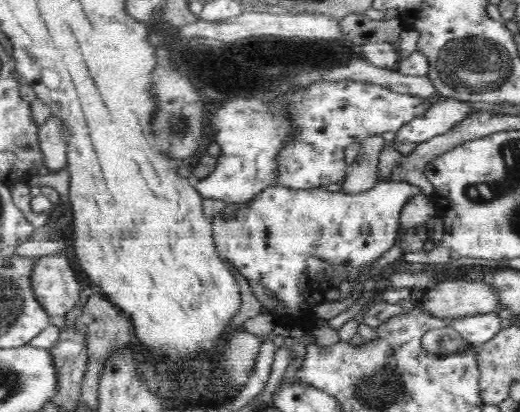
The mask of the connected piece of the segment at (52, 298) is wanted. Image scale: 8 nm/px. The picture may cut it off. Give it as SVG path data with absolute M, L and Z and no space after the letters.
M59 254L42 256L33 263L29 288L46 315L65 316L79 301L77 271L71 257Z

